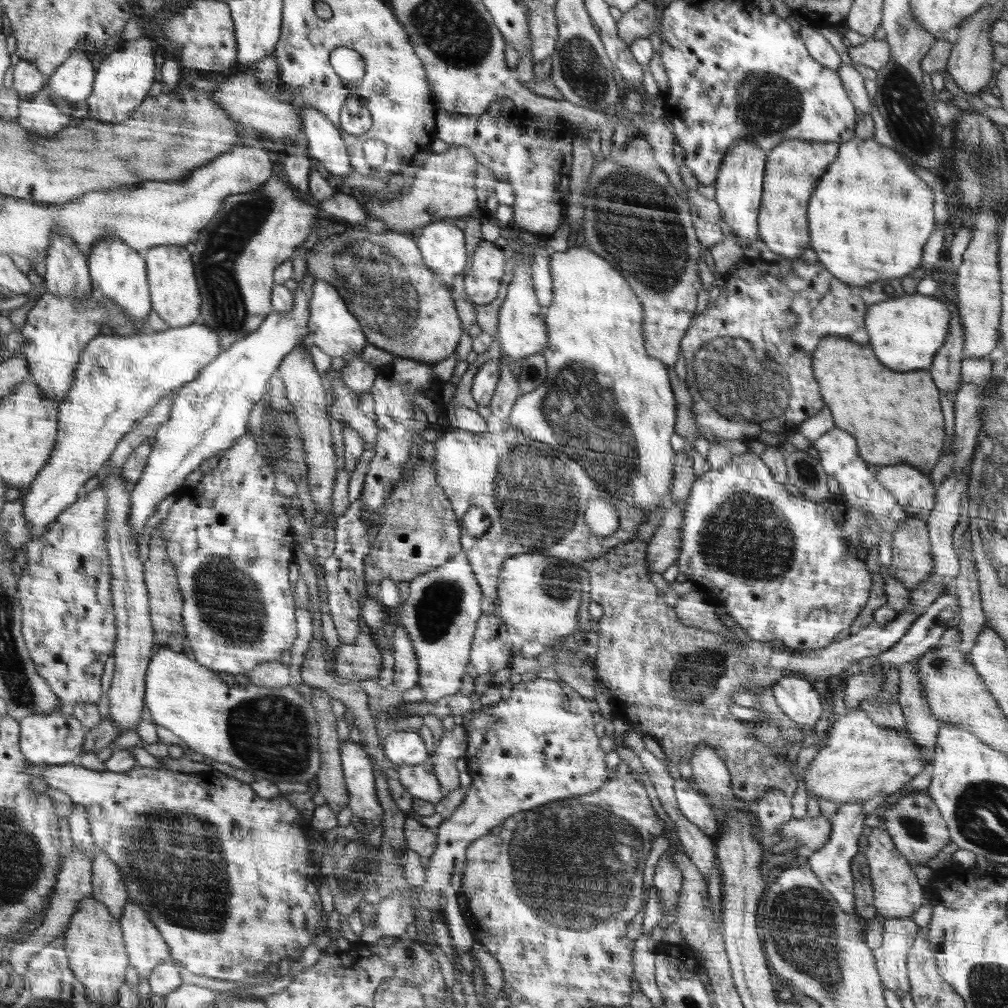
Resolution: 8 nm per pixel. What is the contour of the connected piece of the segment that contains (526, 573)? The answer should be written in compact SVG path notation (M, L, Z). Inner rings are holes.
M538 553L515 555L504 561L498 588L499 594L495 600L498 618L523 640L535 640L552 646L576 630L582 588L578 568L572 561ZM568 600L572 600L570 606L566 606Z

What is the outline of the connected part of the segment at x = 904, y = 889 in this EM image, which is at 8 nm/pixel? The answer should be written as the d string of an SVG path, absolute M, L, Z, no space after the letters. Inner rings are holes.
M883 826L874 827L867 837L869 876L873 889L873 900L877 913L885 919L906 919L922 906L922 886L918 884L907 858L895 846L892 834Z

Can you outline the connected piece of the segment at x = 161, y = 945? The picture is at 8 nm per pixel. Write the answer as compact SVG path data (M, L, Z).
M127 902L120 922L123 924L124 942L127 943L132 966L136 968L140 978L150 976L168 958L166 940L147 912L134 902Z

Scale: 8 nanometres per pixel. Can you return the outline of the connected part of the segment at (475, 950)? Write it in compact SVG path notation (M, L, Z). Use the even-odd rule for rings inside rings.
M478 943L472 946L470 952L480 962L480 968L484 972L484 982L486 982L486 996L484 997L492 1004L498 999L498 992L503 990L503 986L506 984L499 959L494 958L486 947L480 946Z

